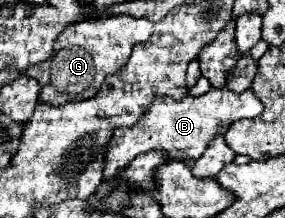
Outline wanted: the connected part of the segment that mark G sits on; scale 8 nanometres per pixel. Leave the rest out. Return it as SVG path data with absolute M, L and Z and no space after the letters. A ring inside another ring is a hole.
M100 16L82 22L74 22L54 42L52 58L28 68L24 74L38 80L42 86L40 102L50 106L62 106L66 102L92 98L108 74L120 72L132 54L132 46L138 40L148 40L154 24L144 18L132 16Z

